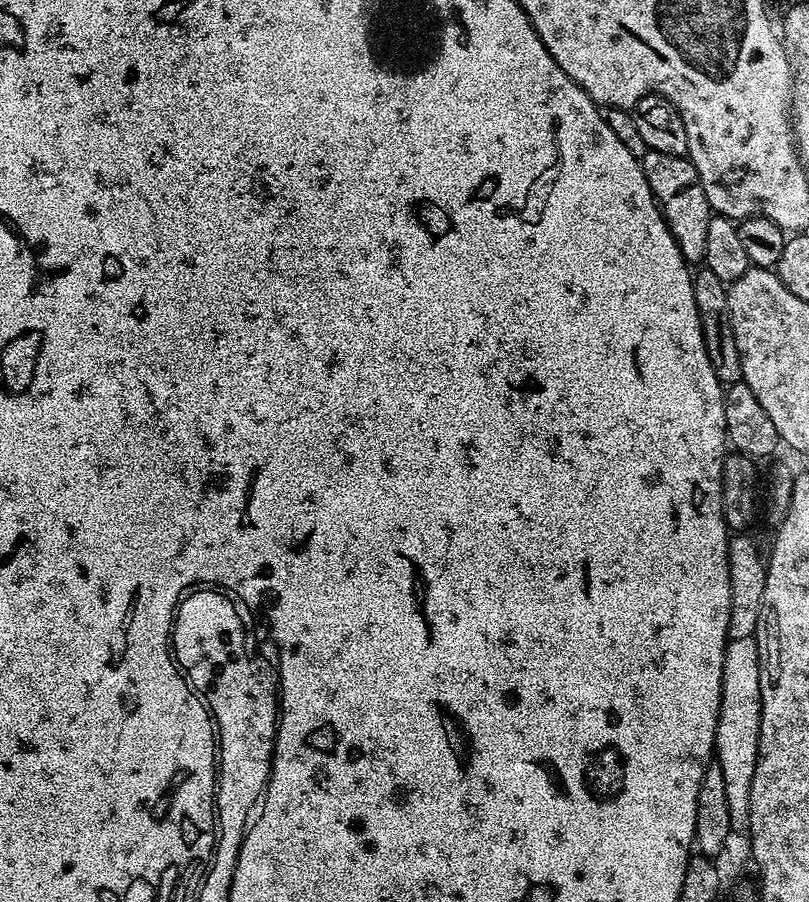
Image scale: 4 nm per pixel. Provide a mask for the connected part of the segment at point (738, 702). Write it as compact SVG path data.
M755 635L729 639L724 647L722 662L722 690L720 713L716 727L714 758L722 766L726 786L726 804L729 806L729 826L733 833L747 833L750 818L750 782L760 755L760 723L762 722L762 690L760 689L760 659Z

